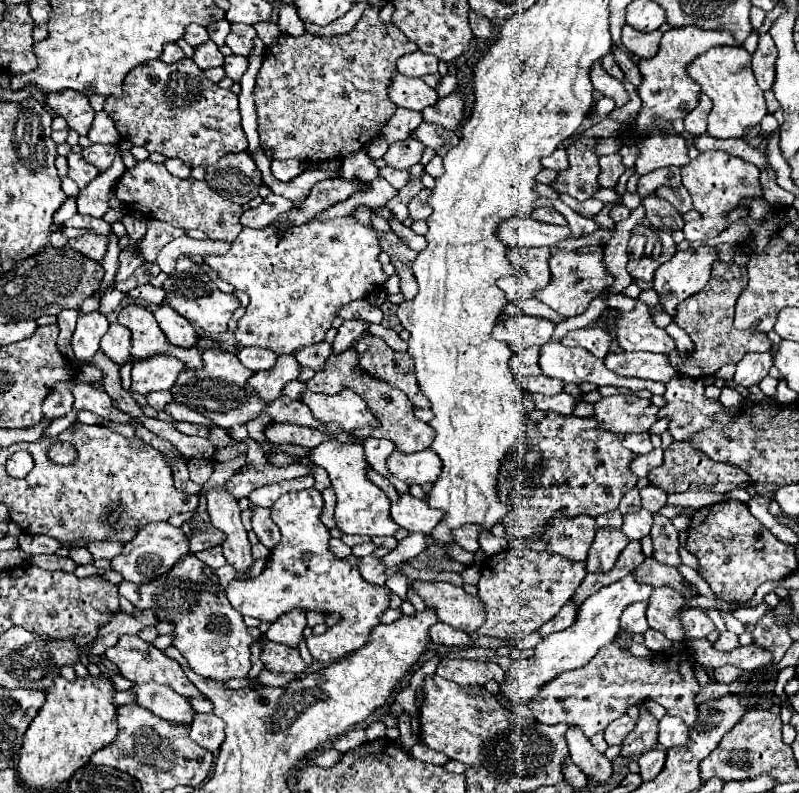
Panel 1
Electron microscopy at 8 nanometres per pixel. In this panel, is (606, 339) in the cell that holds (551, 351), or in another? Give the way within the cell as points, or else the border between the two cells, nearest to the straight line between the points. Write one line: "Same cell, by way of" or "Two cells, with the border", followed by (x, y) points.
Two cells, with the border (561, 343), (564, 346), (570, 348), (583, 348), (584, 350), (590, 352), (590, 354), (596, 356), (596, 358), (604, 360)

